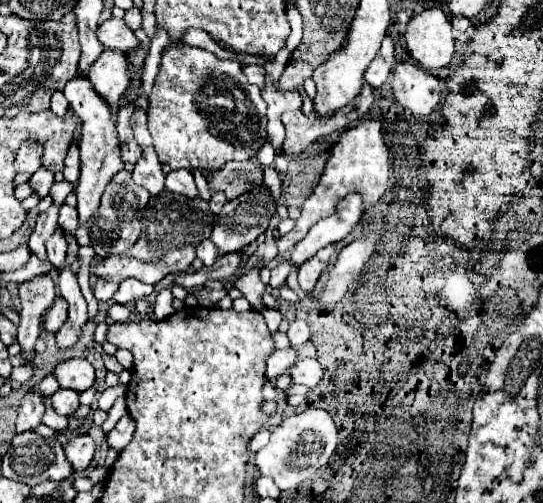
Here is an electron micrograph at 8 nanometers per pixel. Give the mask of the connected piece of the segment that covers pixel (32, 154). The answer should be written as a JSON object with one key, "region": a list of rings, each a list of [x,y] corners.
{"region":[[[28,138],[28,140],[22,142],[20,152],[18,152],[18,156],[16,156],[16,172],[18,172],[18,174],[20,174],[20,172],[30,172],[30,174],[34,174],[34,172],[42,166],[40,160],[42,160],[42,146],[40,146],[36,140]]]}

